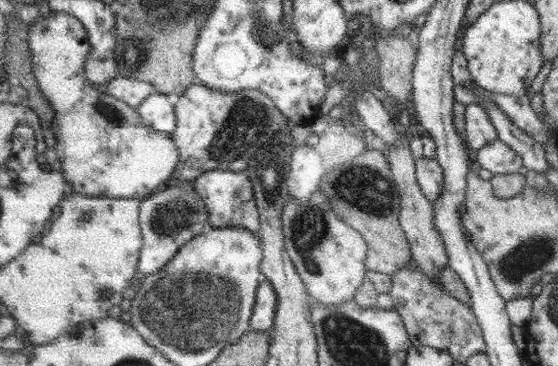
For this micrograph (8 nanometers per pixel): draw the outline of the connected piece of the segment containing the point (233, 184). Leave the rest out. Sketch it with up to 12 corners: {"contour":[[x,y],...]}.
{"contour":[[208,171],[191,184],[210,211],[207,229],[260,237],[248,172]]}

